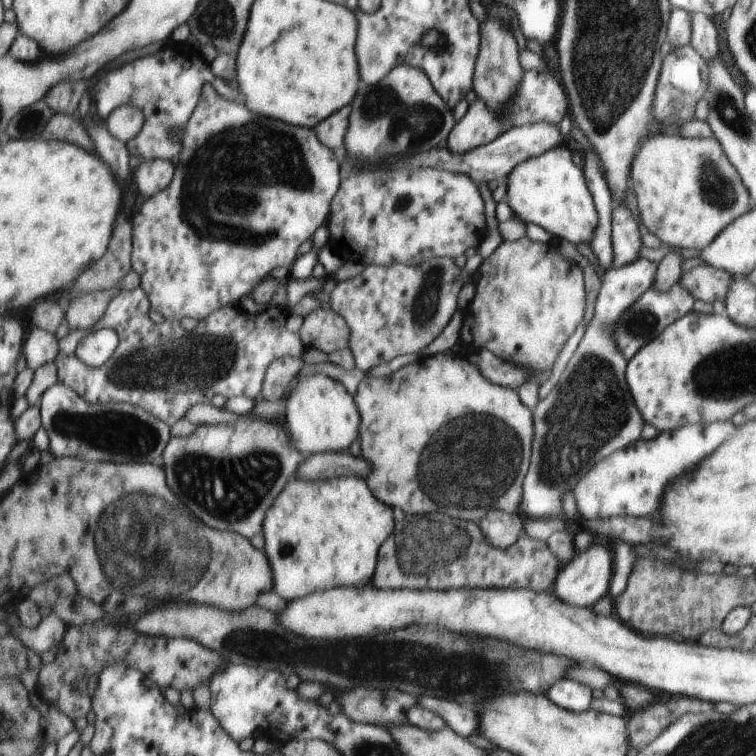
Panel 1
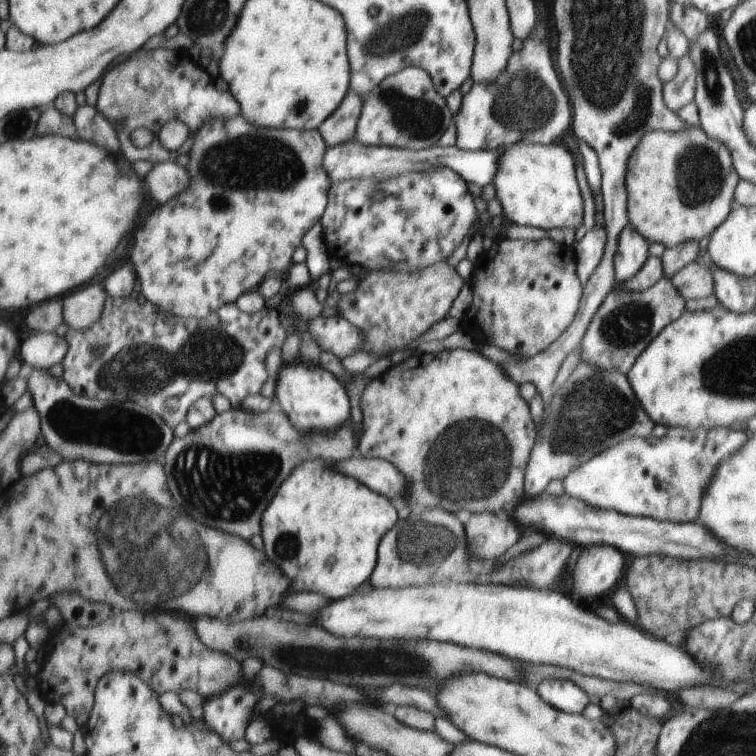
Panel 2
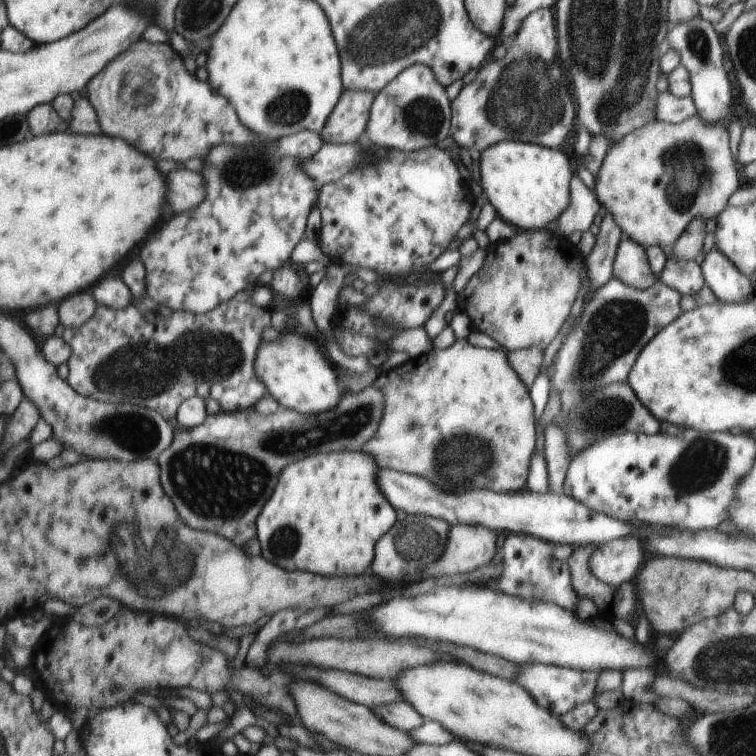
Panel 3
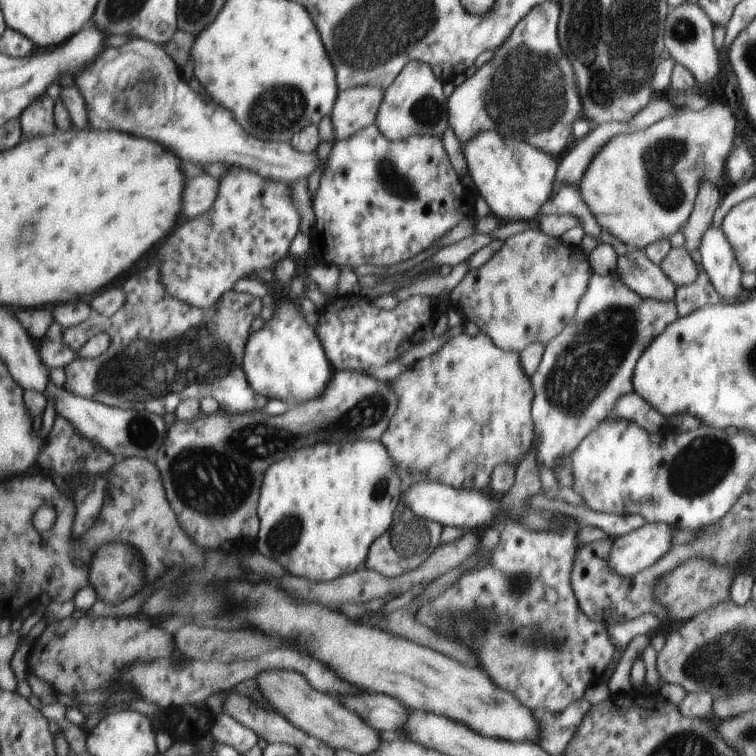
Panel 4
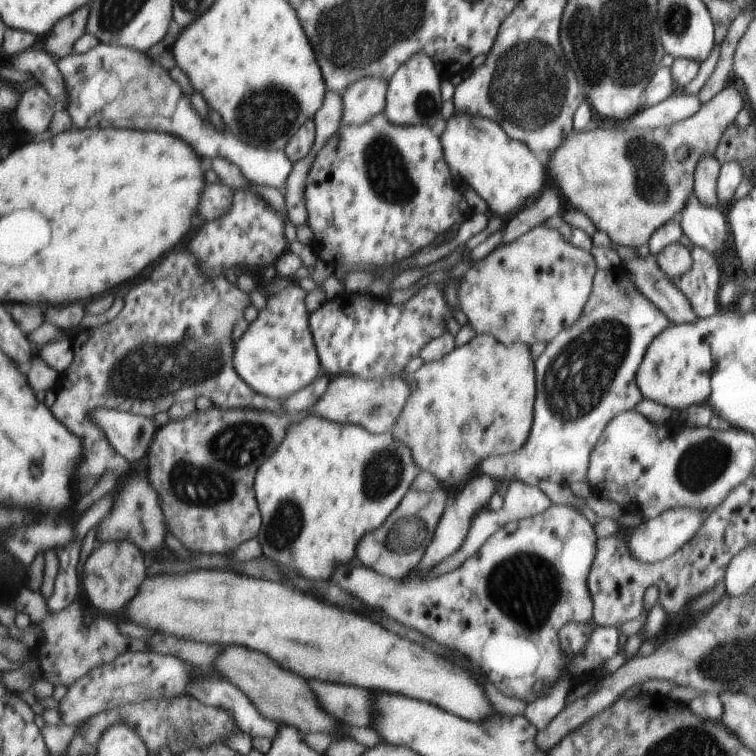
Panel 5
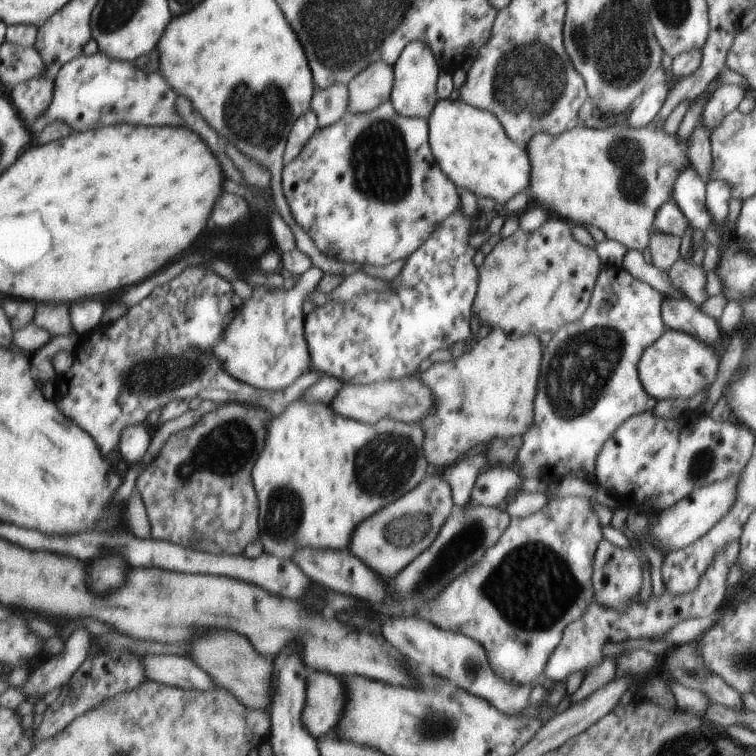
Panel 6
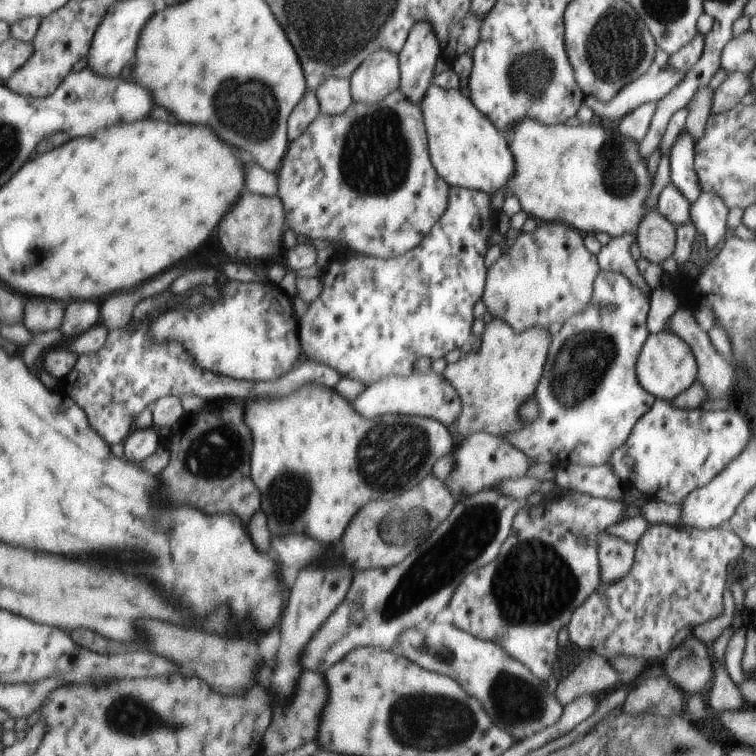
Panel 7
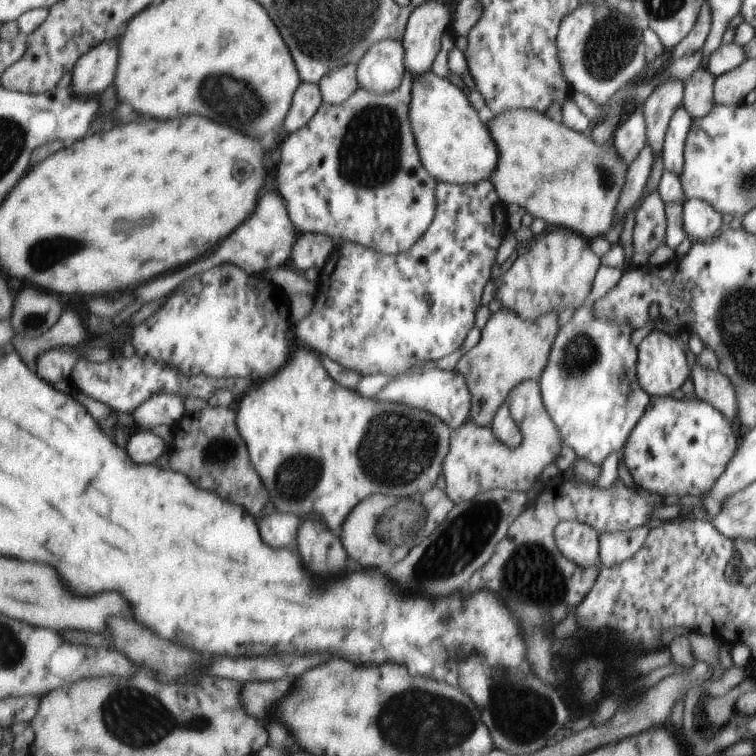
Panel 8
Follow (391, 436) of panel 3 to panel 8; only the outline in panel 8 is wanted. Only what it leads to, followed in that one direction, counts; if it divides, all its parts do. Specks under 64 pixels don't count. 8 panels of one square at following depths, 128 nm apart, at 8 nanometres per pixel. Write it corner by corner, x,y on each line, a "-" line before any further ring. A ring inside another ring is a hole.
502,307
492,313
481,330
478,344
464,353
454,370
462,373
467,380
472,396
472,408
469,420
480,426
493,422
509,392
525,380
541,378
542,371
548,366
553,344
558,334
558,314
548,311
535,319
523,319
512,309

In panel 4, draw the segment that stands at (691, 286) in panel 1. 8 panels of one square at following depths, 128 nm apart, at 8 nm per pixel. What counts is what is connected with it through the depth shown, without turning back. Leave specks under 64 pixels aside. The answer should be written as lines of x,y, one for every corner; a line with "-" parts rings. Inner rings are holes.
684,246
672,247
662,259
660,267
677,287
694,282
699,273
699,268

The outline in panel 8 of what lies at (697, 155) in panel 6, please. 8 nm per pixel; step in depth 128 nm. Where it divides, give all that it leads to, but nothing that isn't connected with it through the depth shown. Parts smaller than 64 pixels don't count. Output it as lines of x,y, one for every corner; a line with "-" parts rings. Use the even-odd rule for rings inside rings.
697,68
684,82
682,106
693,120
708,114
714,106
713,84
715,76
706,68

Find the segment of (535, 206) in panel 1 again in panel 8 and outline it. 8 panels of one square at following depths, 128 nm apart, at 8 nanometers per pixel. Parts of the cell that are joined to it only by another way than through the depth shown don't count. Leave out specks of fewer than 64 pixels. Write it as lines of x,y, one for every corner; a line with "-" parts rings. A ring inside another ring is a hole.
432,71
423,72
413,79
413,83
414,100
409,104
409,121
414,124
413,133
418,136
417,148
422,148
426,168
434,172
438,181
447,183
476,184
489,180
500,162
500,151
462,89

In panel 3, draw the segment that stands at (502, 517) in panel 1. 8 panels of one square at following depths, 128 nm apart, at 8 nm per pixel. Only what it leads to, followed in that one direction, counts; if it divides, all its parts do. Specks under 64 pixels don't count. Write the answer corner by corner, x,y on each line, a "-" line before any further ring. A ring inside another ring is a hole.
481,526
450,527
450,542
440,556
442,560
436,560
432,566
427,566
426,570
420,572
420,576
454,576
490,565
496,554
498,535
499,533

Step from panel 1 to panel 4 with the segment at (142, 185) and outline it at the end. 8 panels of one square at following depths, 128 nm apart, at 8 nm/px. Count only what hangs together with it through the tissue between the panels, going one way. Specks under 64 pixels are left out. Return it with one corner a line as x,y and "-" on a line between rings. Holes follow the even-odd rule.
204,174
190,180
190,196
186,196
186,216
196,218
212,208
218,196
218,180

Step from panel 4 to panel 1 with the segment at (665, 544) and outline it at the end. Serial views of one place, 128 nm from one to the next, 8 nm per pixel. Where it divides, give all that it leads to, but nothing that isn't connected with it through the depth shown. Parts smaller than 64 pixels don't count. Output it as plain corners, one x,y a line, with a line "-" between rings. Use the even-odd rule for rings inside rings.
596,541
587,549
576,552
573,559
565,566
565,570
558,575
558,584
554,584
554,592
558,592
558,598
566,600
566,604
594,606
602,596
606,596
613,575
612,554
604,544

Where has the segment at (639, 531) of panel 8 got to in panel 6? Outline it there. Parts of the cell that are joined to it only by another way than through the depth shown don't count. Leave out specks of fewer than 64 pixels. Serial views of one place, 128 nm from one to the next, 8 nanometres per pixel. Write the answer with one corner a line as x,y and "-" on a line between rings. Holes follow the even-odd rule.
606,540
598,547
597,560
593,574
593,588
597,591
598,603
625,611
627,604
639,594
642,582
640,561
632,549
623,549

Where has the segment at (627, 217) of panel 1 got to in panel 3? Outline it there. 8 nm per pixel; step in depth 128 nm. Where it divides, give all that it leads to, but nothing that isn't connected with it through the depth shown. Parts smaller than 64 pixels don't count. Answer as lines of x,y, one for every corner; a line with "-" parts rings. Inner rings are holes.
623,238
613,262
613,277
637,289
654,287
660,282
660,278
653,273
651,266
648,266
646,253
637,241

